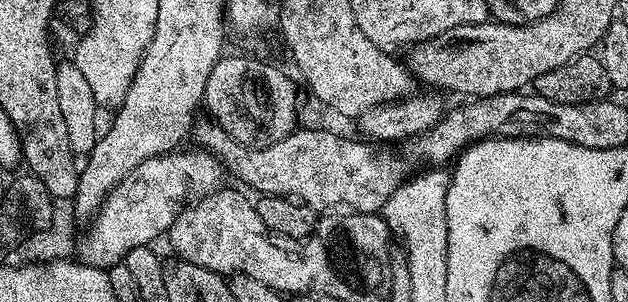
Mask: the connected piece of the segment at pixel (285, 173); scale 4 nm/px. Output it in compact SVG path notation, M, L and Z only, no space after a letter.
M208 122L198 123L195 128L195 137L201 144L206 144L208 151L224 162L234 172L241 176L245 184L254 188L254 193L267 196L287 196L300 200L302 204L310 204L314 210L345 209L355 212L380 213L385 207L394 190L403 183L406 175L404 164L391 153L376 152L372 143L364 139L344 140L333 132L324 132L321 128L298 127L296 130L284 136L278 144L272 144L269 148L254 148L237 143L220 124Z

